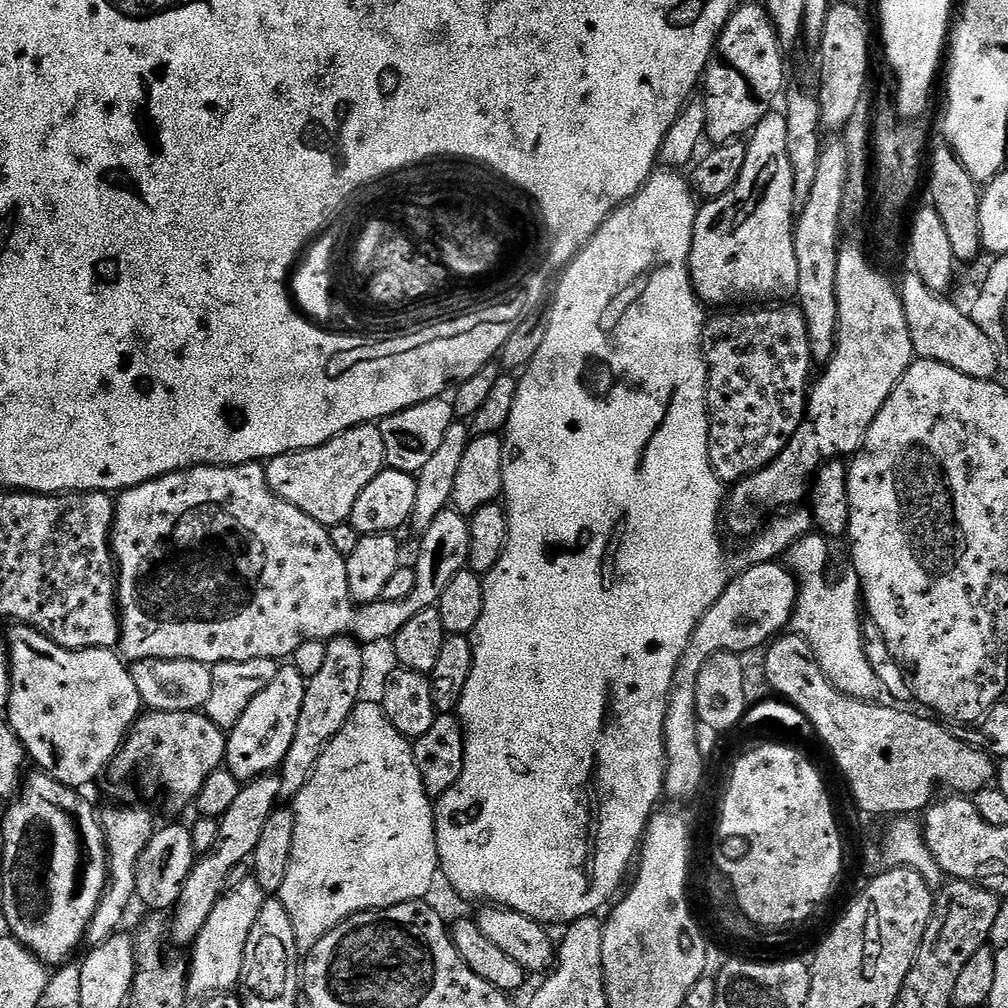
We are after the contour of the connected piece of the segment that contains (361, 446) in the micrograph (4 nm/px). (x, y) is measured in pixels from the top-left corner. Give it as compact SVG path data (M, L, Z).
M375 423L360 424L330 438L322 446L272 457L266 464L268 485L275 496L290 502L290 506L298 506L314 522L325 526L343 524L351 521L358 494L384 471L385 458L386 446L382 446L379 427Z

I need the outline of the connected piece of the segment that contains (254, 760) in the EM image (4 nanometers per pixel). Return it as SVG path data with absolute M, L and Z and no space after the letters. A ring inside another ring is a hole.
M281 667L274 674L274 682L246 706L246 714L227 733L228 755L226 767L241 782L255 780L257 776L275 773L286 756L286 750L294 742L294 730L298 714L302 710L306 678L297 668Z

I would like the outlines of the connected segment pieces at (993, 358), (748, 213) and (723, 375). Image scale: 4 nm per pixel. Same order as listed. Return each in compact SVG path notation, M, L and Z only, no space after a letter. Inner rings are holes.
M911 270L905 271L904 281L899 281L900 297L906 310L906 326L910 326L910 342L912 343L913 353L921 360L937 360L970 378L979 380L993 379L1000 368L1000 348L998 344L991 340L986 333L976 325L969 313L958 305L951 304L947 295L935 292L926 286L926 282Z
M773 110L767 112L762 118L762 122L758 124L756 128L753 128L750 133L750 139L747 141L748 145L748 153L746 154L746 166L742 166L742 170L738 174L738 182L734 182L734 186L730 190L726 190L726 194L722 194L718 198L714 198L713 200L708 200L707 202L701 203L699 205L698 211L696 213L696 221L694 222L694 234L692 235L692 249L690 250L690 254L688 255L688 273L692 275L692 288L695 290L697 297L705 305L708 304L728 304L724 306L732 306L735 300L764 300L769 296L769 301L772 302L784 302L784 300L789 296L789 298L795 297L796 291L798 290L798 254L794 254L794 211L796 208L793 196L793 186L794 186L794 170L791 169L790 158L787 156L787 146L786 146L786 134L787 134L787 118L783 111Z
M764 306L772 308L764 308L761 312L732 312L736 310L728 310L725 316L716 316L707 321L704 325L704 337L700 339L700 347L704 350L704 360L708 364L708 457L710 458L710 466L714 470L714 474L720 479L721 484L725 486L735 485L737 482L744 480L745 477L751 476L753 472L757 472L760 468L764 468L772 461L778 454L782 454L782 450L790 442L790 438L798 430L798 426L804 421L806 415L806 401L810 395L810 379L808 375L812 372L812 364L814 365L814 357L812 355L812 347L810 346L810 338L808 337L808 327L806 326L806 318L800 312L799 307L792 306L792 308L784 308L788 306Z

